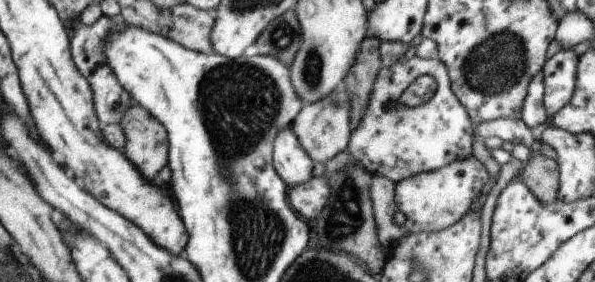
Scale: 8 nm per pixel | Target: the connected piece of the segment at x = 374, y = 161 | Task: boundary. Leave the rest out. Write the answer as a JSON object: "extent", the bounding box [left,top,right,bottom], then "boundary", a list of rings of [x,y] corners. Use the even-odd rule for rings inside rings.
{"extent":[347,55,472,183],"boundary":[[[414,55],[410,59],[401,58],[390,67],[382,66],[372,83],[364,115],[350,137],[347,149],[350,160],[372,175],[381,175],[396,183],[416,173],[443,167],[450,161],[466,159],[472,145],[472,123],[451,87],[446,66],[437,59]],[[420,75],[430,75],[434,79],[434,94],[420,105],[402,105],[399,101],[402,91]]]}

